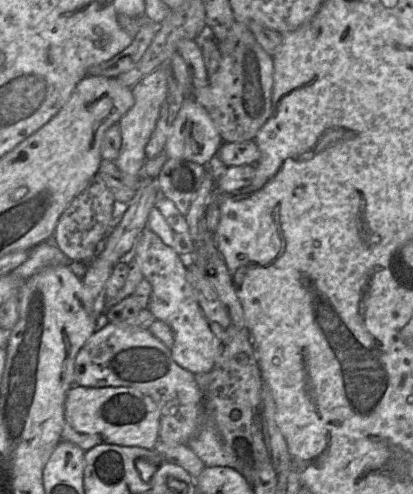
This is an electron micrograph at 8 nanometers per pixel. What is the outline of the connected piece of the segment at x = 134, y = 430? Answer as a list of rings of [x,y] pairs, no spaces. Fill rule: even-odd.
[[[73,385],[67,392],[61,439],[78,445],[84,451],[103,443],[153,449],[159,441],[159,429],[159,406],[150,396],[135,388],[112,386],[96,388]]]

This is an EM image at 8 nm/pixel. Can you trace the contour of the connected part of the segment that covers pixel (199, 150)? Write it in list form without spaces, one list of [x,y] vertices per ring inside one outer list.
[[[193,96],[184,97],[166,142],[166,156],[207,166],[223,143],[207,110]]]

